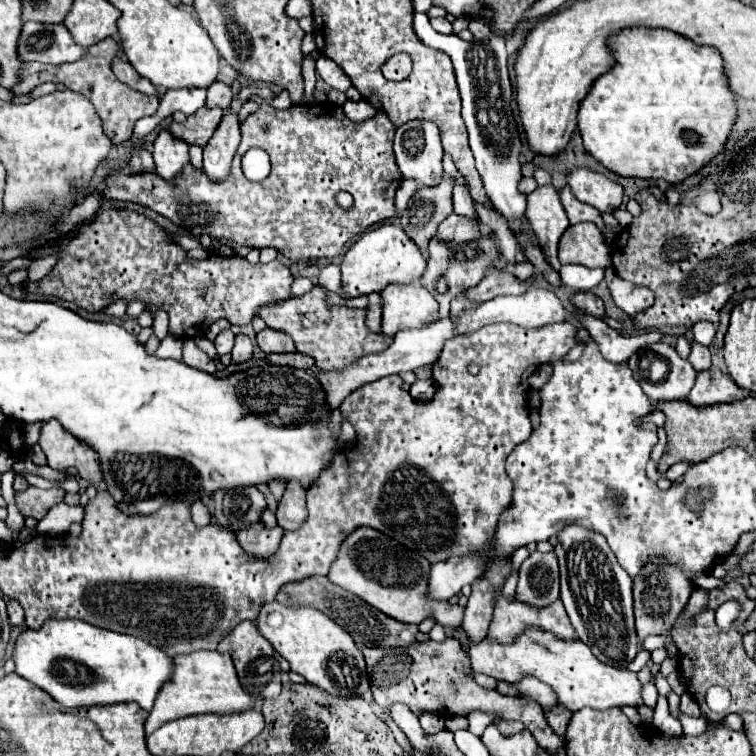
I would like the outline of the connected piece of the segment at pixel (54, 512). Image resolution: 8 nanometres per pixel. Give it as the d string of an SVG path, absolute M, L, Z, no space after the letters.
M58 504L58 506L50 508L50 512L38 522L36 531L38 534L59 536L66 532L66 528L72 522L82 522L82 520L84 520L84 508L82 506Z

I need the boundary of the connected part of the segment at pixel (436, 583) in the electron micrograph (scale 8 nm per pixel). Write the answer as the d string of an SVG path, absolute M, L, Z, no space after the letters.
M462 556L458 560L438 562L430 570L426 598L430 600L450 600L460 592L462 586L472 584L482 576L482 564L474 556Z

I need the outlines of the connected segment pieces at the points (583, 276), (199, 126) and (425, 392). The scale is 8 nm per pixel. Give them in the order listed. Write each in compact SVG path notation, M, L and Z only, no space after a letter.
M562 266L560 278L562 284L576 292L588 292L604 280L604 268L586 268L586 266Z
M200 108L196 114L188 116L184 124L172 122L170 124L170 134L174 138L184 140L186 144L198 144L198 146L206 146L206 142L212 138L212 134L216 132L218 124L222 120L222 110L220 108Z
M416 380L412 386L410 386L410 396L418 402L426 402L434 396L436 392L436 386L432 380Z

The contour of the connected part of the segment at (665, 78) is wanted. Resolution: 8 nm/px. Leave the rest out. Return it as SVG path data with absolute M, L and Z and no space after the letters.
M622 30L622 34L614 36L610 40L610 48L616 58L616 68L610 72L602 74L590 88L588 96L582 100L582 110L578 110L578 122L580 122L580 134L584 140L584 148L608 170L620 174L620 176L636 176L636 178L652 178L652 180L666 180L668 184L678 184L684 182L688 176L696 174L700 168L712 162L714 156L718 156L724 150L724 144L736 124L738 118L738 108L736 108L736 96L728 84L728 74L724 68L724 60L720 52L714 46L698 46L692 40L674 34L670 30Z

